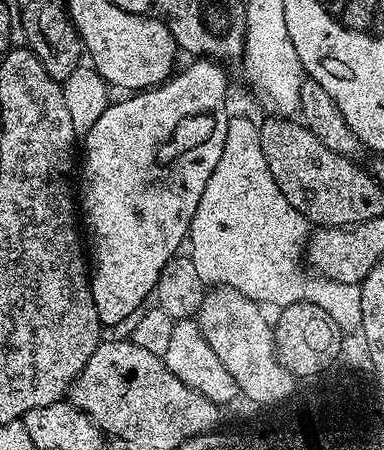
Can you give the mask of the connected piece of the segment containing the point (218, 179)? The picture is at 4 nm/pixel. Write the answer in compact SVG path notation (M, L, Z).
M232 116L225 131L225 151L221 151L221 163L217 163L213 175L209 177L205 195L201 195L201 203L191 220L189 256L204 286L232 289L263 307L313 303L321 307L321 311L329 311L340 329L358 330L362 323L360 286L337 283L305 268L305 250L312 232L311 222L301 215L301 211L297 211L297 207L293 207L293 203L289 203L289 199L285 199L285 195L281 195L281 187L277 187L273 174L269 172L265 151L261 151L259 125L247 117Z

